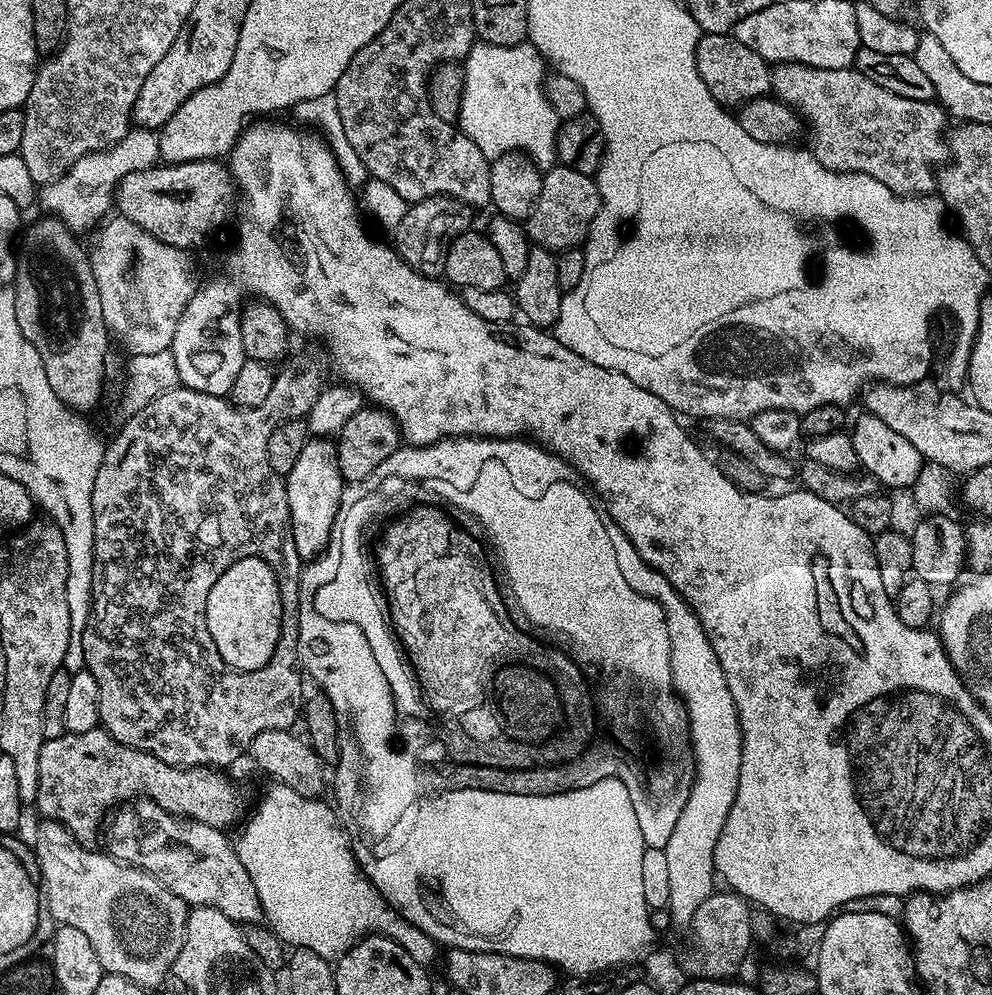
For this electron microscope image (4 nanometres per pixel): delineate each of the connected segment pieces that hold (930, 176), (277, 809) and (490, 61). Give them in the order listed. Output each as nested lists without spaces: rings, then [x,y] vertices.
[[[777,64],[772,68],[771,95],[789,108],[795,110],[802,117],[803,123],[808,123],[808,140],[810,151],[816,157],[816,161],[826,170],[835,172],[861,172],[863,168],[868,170],[868,162],[882,156],[886,162],[892,154],[892,158],[898,156],[898,166],[910,170],[910,164],[918,166],[918,196],[932,194],[937,191],[937,168],[949,159],[948,142],[946,139],[946,113],[939,103],[930,100],[911,100],[902,98],[898,94],[890,94],[890,90],[882,90],[878,82],[866,78],[855,67],[842,70],[822,70],[806,66],[805,64]]]
[[[279,782],[273,783],[271,787],[272,796],[265,792],[263,794],[268,800],[272,800],[272,816],[268,816],[268,800],[260,796],[258,802],[264,808],[259,804],[254,808],[260,816],[253,811],[247,817],[248,825],[245,826],[240,841],[235,841],[234,847],[242,866],[246,866],[246,874],[250,874],[254,882],[254,890],[258,890],[267,927],[276,933],[277,938],[292,948],[316,950],[319,956],[332,962],[365,936],[389,936],[395,944],[402,946],[402,950],[406,950],[406,954],[410,954],[410,958],[414,958],[414,962],[425,966],[431,966],[435,960],[437,963],[437,941],[418,926],[411,924],[380,897],[380,892],[360,867],[354,848],[352,852],[348,845],[348,840],[340,829],[341,821],[337,813],[331,807],[328,809],[320,798],[304,797]]]
[[[483,42],[473,43],[463,61],[464,84],[463,95],[459,101],[458,127],[470,137],[474,146],[482,150],[489,161],[507,156],[510,152],[519,152],[528,157],[537,168],[547,170],[557,163],[556,132],[562,120],[557,116],[554,106],[548,101],[544,92],[546,79],[546,61],[531,42],[514,46],[494,46]]]

